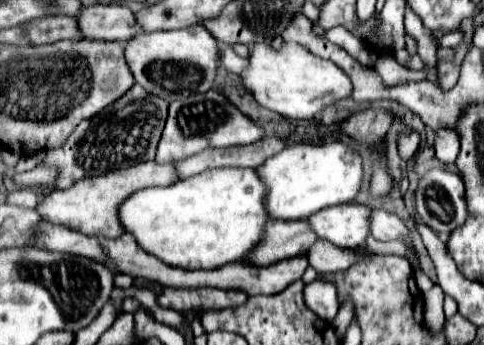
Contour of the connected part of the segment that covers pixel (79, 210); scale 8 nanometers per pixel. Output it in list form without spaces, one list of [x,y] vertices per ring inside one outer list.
[[[137,163],[133,167],[111,171],[109,175],[101,175],[97,179],[83,179],[81,183],[75,183],[71,189],[55,189],[51,191],[43,203],[37,205],[37,211],[41,219],[49,219],[53,223],[65,223],[67,227],[73,227],[81,231],[83,235],[109,235],[109,237],[121,237],[125,233],[125,227],[121,227],[119,221],[119,207],[121,203],[131,197],[133,193],[147,189],[147,187],[167,187],[179,181],[175,163]]]

